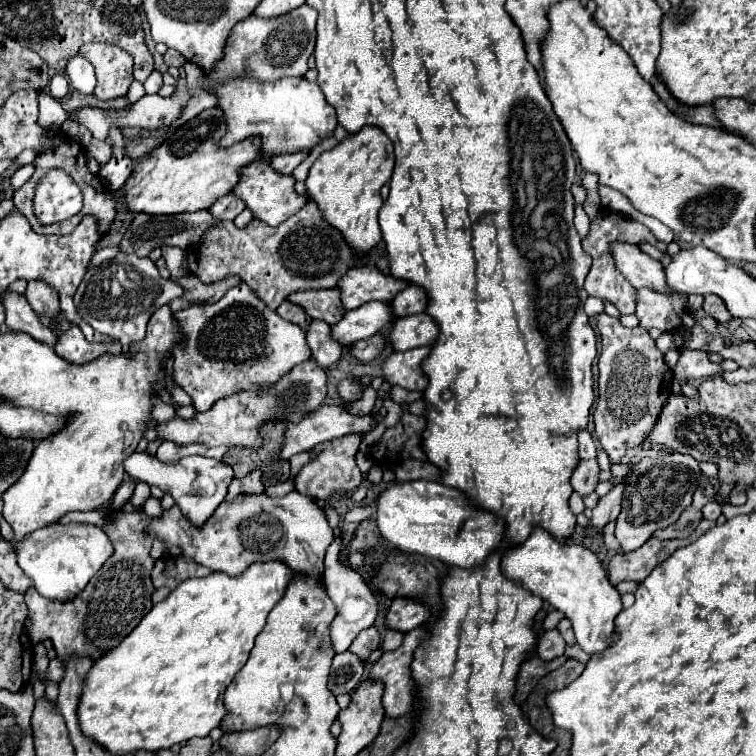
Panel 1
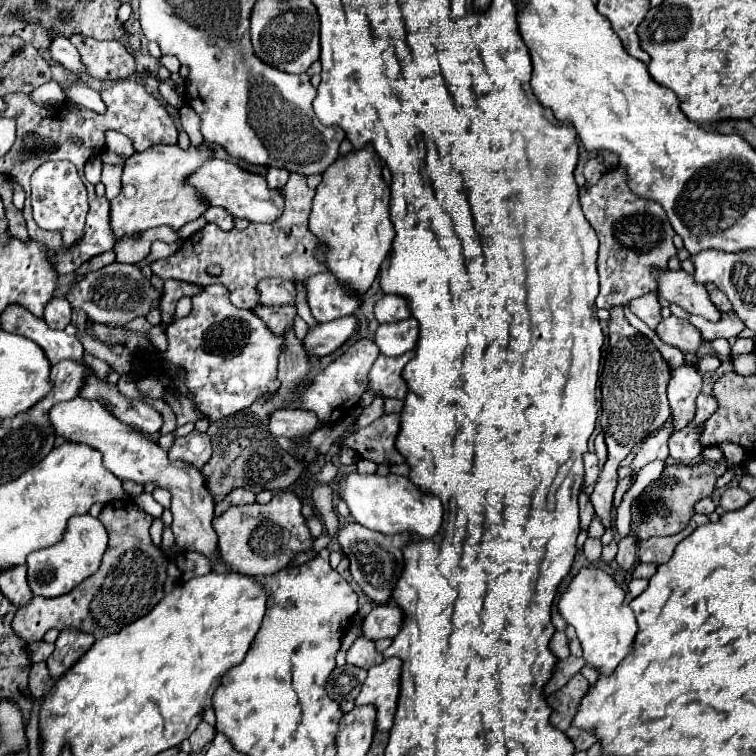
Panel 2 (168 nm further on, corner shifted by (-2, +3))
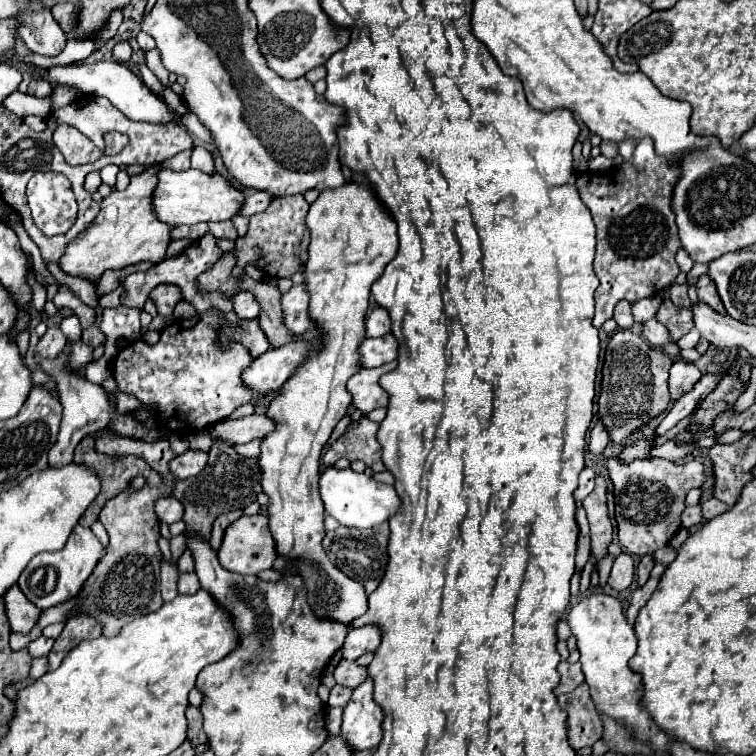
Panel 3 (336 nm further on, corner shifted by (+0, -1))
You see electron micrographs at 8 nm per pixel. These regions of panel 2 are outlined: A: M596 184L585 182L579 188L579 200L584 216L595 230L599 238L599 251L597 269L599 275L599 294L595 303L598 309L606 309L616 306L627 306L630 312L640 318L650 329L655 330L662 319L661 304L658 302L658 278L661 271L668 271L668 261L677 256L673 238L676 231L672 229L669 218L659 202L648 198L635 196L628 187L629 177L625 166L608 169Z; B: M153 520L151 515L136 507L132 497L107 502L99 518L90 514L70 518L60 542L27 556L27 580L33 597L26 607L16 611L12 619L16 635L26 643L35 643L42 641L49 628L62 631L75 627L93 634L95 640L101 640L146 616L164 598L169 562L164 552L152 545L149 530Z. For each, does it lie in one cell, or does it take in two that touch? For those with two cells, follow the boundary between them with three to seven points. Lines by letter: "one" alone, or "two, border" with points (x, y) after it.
A: two, border (656, 293), (651, 292), (632, 297), (626, 305)
B: two, border (99, 518), (107, 534), (107, 545), (95, 571), (66, 593), (56, 597), (33, 596)

